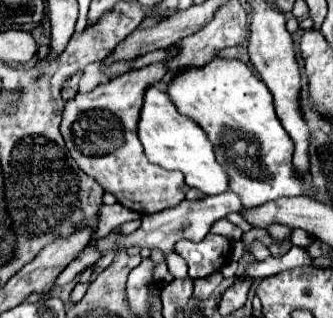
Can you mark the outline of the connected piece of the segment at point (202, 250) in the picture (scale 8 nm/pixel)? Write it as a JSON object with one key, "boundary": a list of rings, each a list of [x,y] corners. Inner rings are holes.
{"boundary":[[[207,233],[203,241],[194,243],[192,241],[177,241],[175,253],[179,253],[188,265],[189,277],[207,277],[215,271],[219,271],[225,263],[225,245],[231,245],[227,237]]]}

